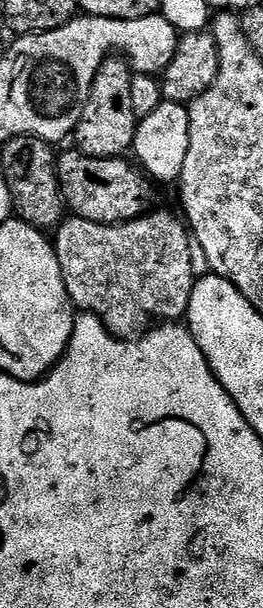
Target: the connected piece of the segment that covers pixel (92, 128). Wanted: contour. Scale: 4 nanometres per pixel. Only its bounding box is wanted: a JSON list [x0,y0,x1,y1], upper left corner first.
[74,56,138,158]

